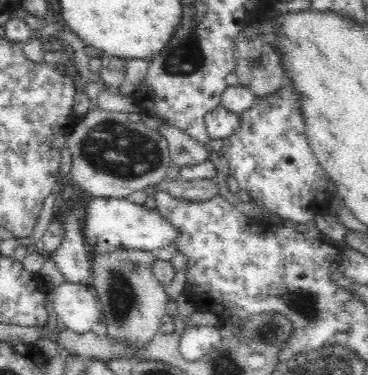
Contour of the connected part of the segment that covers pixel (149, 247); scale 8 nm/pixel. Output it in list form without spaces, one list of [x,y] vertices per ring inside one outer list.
[[[92,197],[86,204],[85,242],[90,255],[96,256],[117,248],[157,252],[159,248],[172,248],[180,236],[178,228],[164,218],[157,208],[133,204],[127,198]]]

